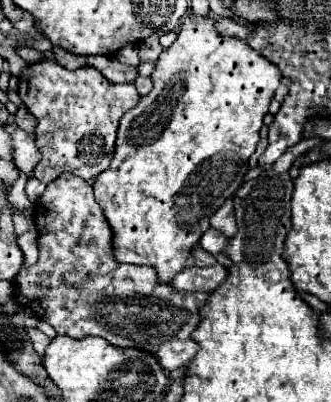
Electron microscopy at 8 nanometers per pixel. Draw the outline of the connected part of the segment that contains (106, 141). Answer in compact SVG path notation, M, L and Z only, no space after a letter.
M49 59L25 67L19 75L19 97L37 119L35 143L43 157L35 167L35 177L43 183L67 171L85 181L103 173L113 157L119 119L139 101L133 83L113 85L93 67L69 71Z

